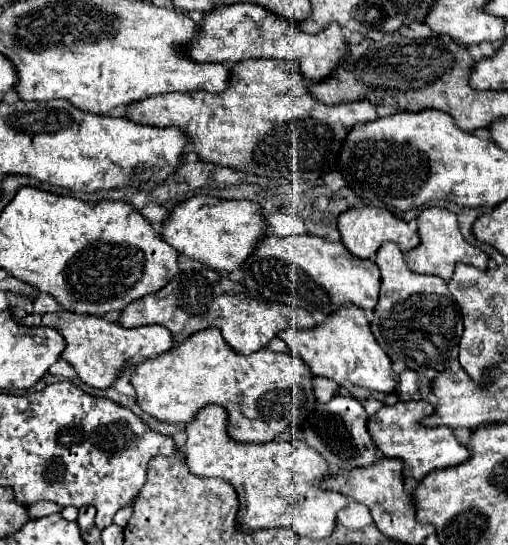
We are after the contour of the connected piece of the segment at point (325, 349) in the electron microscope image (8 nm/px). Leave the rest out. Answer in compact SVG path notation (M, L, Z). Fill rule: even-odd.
M345 307L329 315L323 325L313 329L285 329L281 339L299 355L317 377L327 377L339 387L347 389L355 399L379 399L383 401L397 387L397 375L393 371L391 359L383 353L379 343L371 333L367 315L359 307Z

